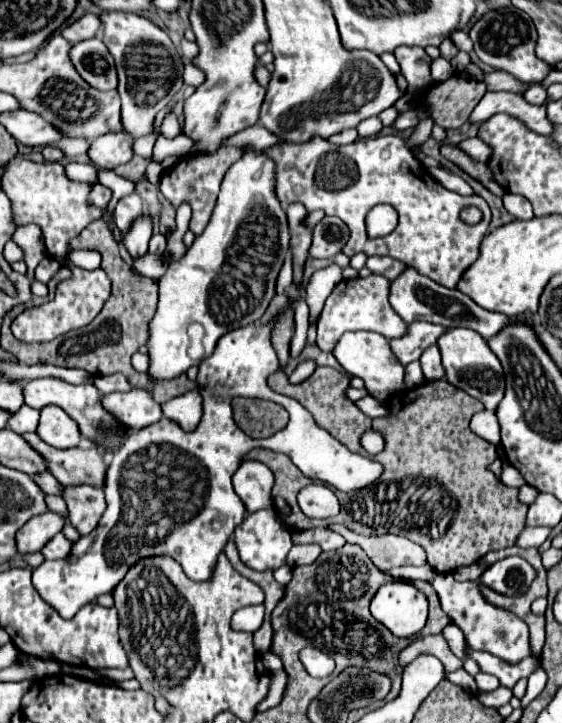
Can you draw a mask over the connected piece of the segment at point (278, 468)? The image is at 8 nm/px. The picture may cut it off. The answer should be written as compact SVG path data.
M254 448L248 452L246 460L258 460L266 464L274 472L274 486L272 486L272 498L276 510L284 516L284 522L288 528L312 528L312 526L326 526L322 520L312 520L304 516L296 502L296 494L310 482L284 454L264 450L264 448Z

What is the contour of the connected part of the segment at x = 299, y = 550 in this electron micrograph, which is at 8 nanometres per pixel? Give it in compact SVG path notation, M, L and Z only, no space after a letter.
M296 544L288 554L288 566L312 564L316 560L316 544Z

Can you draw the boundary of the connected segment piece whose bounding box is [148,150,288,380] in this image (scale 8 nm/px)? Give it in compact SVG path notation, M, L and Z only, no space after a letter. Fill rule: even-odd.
M244 150L244 156L230 166L230 170L226 172L222 180L220 196L218 196L214 214L210 218L210 224L194 240L194 244L188 248L184 258L172 262L166 274L158 280L160 300L158 300L156 316L150 324L150 340L148 340L148 354L152 358L152 366L148 372L152 378L156 380L176 378L178 374L186 372L194 364L188 356L190 336L186 330L190 322L200 322L206 328L204 348L206 348L206 356L210 356L220 336L224 336L230 330L242 328L246 324L258 322L260 316L266 312L270 300L276 294L274 292L276 278L288 254L286 212L276 200L276 194L272 192L272 184L274 184L272 160L268 160L264 154L256 150Z

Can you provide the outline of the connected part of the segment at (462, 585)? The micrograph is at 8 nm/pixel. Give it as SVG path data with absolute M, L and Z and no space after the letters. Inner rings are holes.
M438 574L432 580L434 590L440 596L442 610L450 616L450 620L464 632L464 640L472 650L486 650L494 656L500 656L504 660L516 662L526 656L532 656L530 638L528 638L528 626L514 616L512 612L506 612L502 608L496 608L484 600L480 594L478 582L456 582L452 574ZM508 640L508 644L504 644Z

